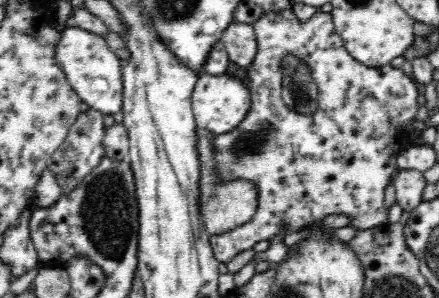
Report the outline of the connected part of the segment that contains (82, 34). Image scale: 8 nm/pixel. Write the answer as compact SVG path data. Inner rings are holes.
M73 25L61 32L55 45L55 59L65 73L68 83L73 87L81 101L88 103L103 115L114 115L123 105L122 61L108 45L104 37Z

